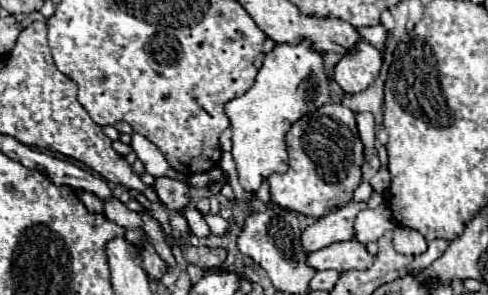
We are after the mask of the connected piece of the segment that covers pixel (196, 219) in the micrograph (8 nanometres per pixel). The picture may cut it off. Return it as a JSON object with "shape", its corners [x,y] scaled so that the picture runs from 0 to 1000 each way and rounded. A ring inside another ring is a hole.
{"shape":[[[383,705],[383,712],[375,712],[375,732],[383,739],[383,753],[387,753],[387,766],[391,766],[391,786],[395,786],[404,807],[424,807],[424,800],[428,800],[428,766],[424,766],[420,739],[416,739],[404,712]]]}

